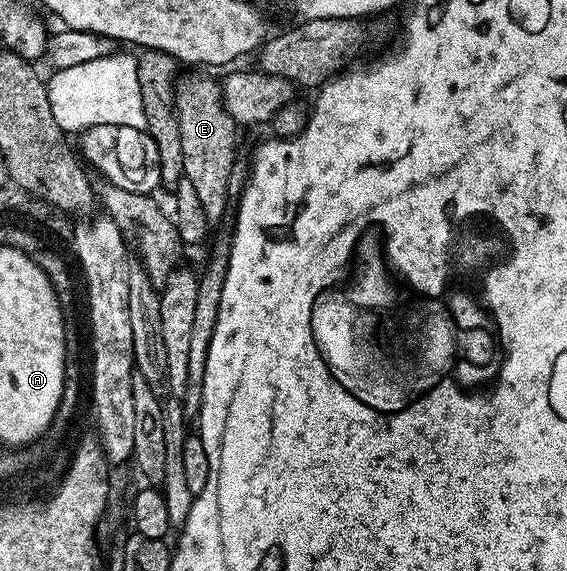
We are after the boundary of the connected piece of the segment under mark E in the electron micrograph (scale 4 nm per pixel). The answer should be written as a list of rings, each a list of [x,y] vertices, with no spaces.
[[[182,78],[177,85],[176,111],[182,134],[184,178],[191,181],[202,202],[204,216],[210,226],[215,227],[222,221],[227,211],[227,201],[231,199],[230,177],[239,157],[238,124],[224,105],[222,86],[217,79]]]

